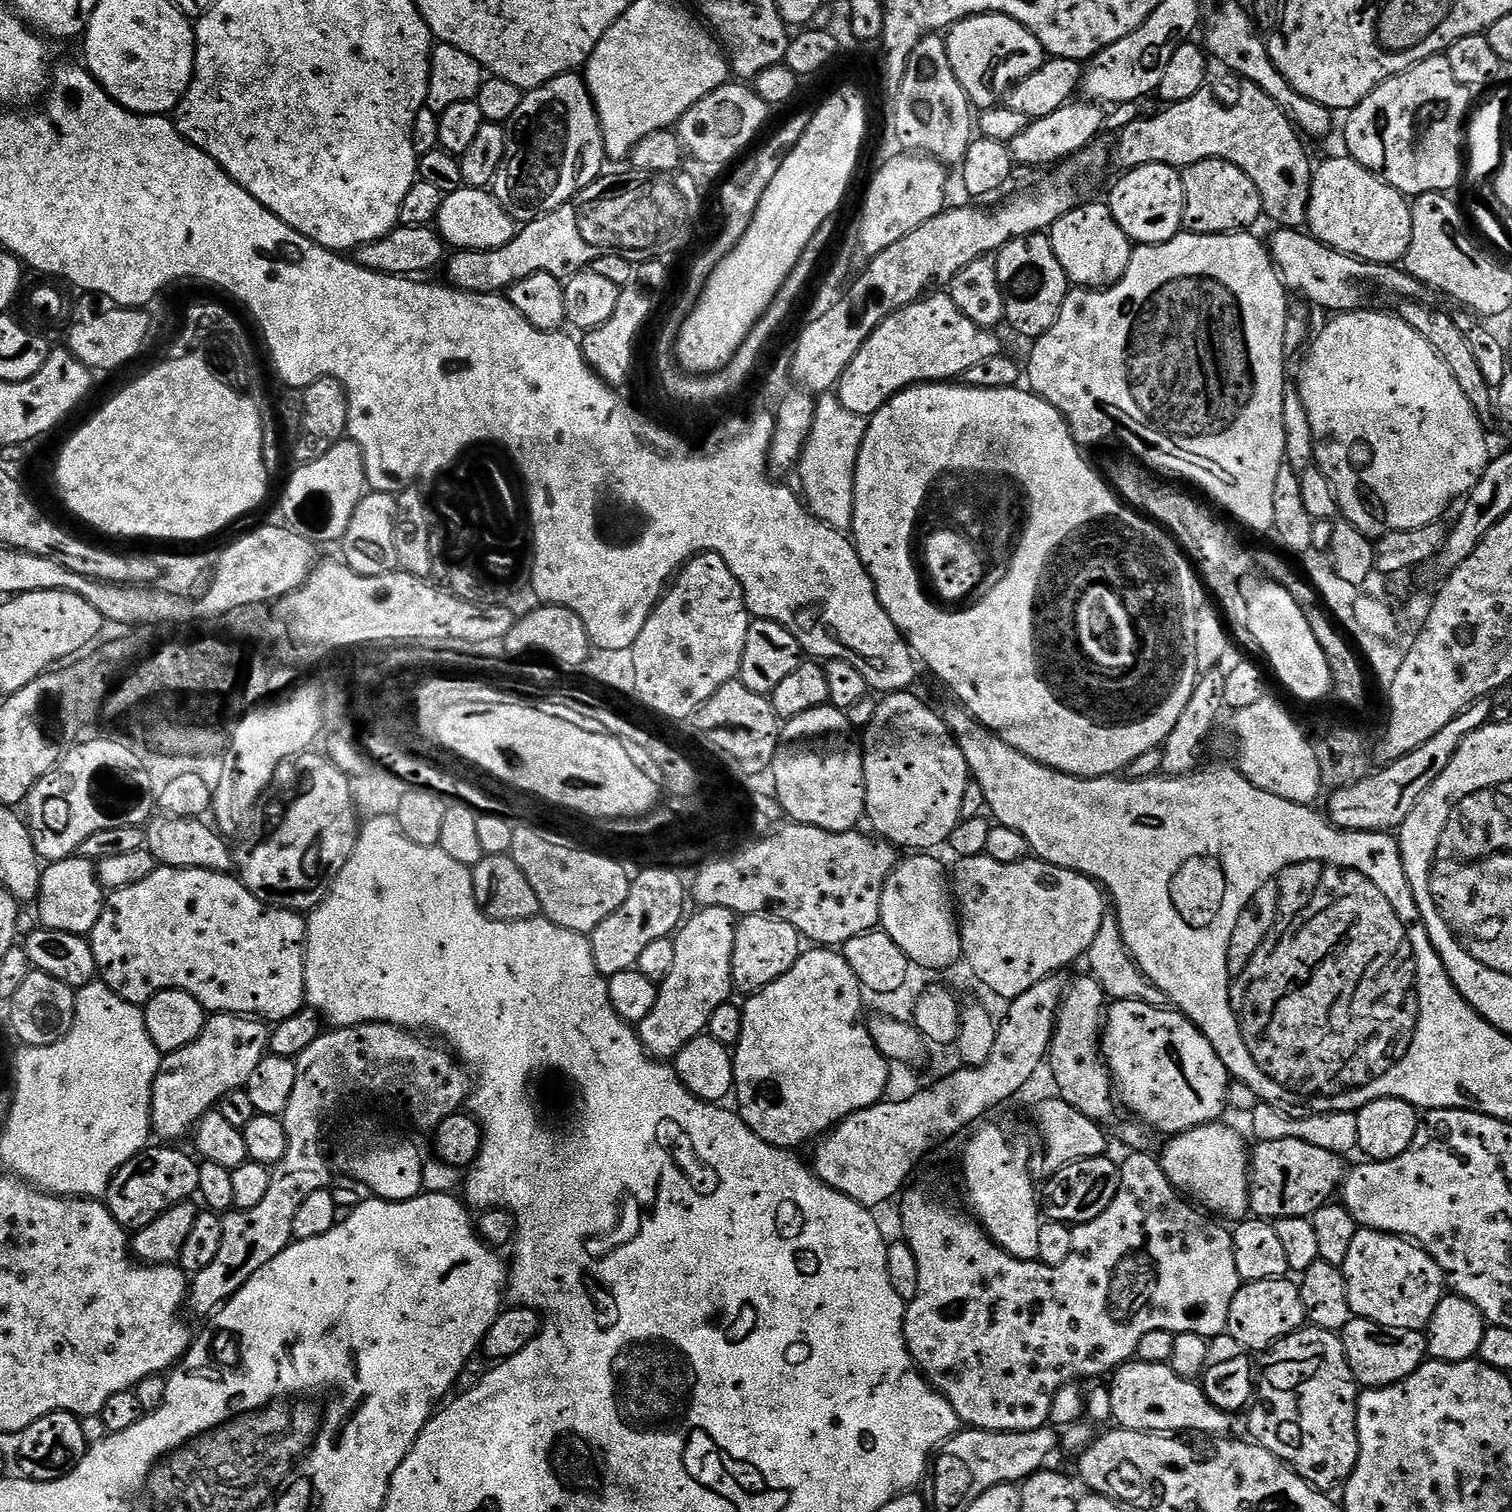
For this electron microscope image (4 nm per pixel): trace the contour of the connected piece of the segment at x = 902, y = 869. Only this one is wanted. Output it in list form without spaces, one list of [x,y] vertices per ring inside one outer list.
[[[932,854],[901,859],[884,884],[880,926],[909,960],[925,968],[947,971],[963,959],[956,906],[948,883],[948,870]]]

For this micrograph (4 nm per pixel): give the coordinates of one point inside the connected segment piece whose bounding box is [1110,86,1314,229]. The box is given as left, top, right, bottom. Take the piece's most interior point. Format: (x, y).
(1254, 134)

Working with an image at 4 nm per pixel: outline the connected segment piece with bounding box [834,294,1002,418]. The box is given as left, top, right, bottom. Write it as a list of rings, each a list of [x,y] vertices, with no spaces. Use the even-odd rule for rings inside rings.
[[[928,294],[916,303],[899,308],[890,318],[886,318],[876,327],[874,334],[866,338],[862,350],[854,354],[854,362],[846,366],[846,374],[842,374],[834,392],[845,408],[853,414],[870,418],[886,403],[890,397],[902,390],[911,388],[913,384],[930,384],[933,382],[952,382],[963,377],[964,372],[986,358],[1001,354],[1000,340],[995,331],[974,326],[958,306],[946,294]]]

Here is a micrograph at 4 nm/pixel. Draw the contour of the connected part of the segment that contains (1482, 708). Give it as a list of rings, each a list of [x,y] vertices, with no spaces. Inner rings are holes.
[[[1489,697],[1476,700],[1462,715],[1459,715],[1458,718],[1450,722],[1445,729],[1434,734],[1434,737],[1430,738],[1429,742],[1423,743],[1418,750],[1414,750],[1410,754],[1403,756],[1403,758],[1396,760],[1393,764],[1383,765],[1379,770],[1373,771],[1371,775],[1365,777],[1364,780],[1356,783],[1348,783],[1344,788],[1335,789],[1329,795],[1332,797],[1328,800],[1327,819],[1331,820],[1336,827],[1342,828],[1346,832],[1391,833],[1393,830],[1399,829],[1406,817],[1409,816],[1410,810],[1417,804],[1418,798],[1441,776],[1442,771],[1446,770],[1446,766],[1452,761],[1462,740],[1469,736],[1470,733],[1476,732],[1489,723],[1493,714],[1494,704]]]

